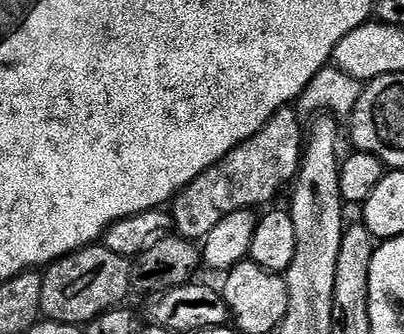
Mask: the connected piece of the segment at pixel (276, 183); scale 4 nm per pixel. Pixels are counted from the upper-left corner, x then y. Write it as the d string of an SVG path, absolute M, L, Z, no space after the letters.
M283 107L257 134L243 142L238 151L227 154L184 187L171 205L176 232L182 238L201 241L229 213L236 209L258 208L257 205L269 202L285 185L287 187L297 176L302 156L303 127L301 131L297 117L294 108Z

